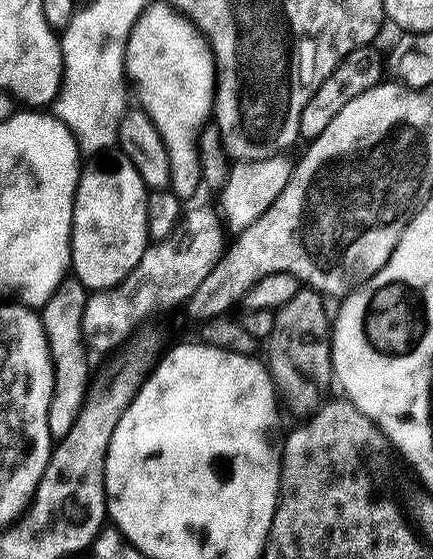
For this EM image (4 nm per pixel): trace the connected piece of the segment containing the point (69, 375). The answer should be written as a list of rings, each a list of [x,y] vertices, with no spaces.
[[[68,276],[55,289],[55,294],[41,307],[43,327],[47,333],[47,343],[53,364],[53,396],[49,400],[49,432],[52,439],[64,438],[73,428],[81,412],[83,402],[87,399],[89,383],[92,381],[91,366],[87,363],[89,347],[83,336],[83,317],[89,290],[79,283],[78,278]]]

